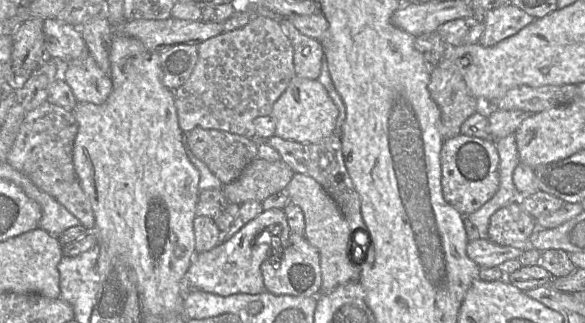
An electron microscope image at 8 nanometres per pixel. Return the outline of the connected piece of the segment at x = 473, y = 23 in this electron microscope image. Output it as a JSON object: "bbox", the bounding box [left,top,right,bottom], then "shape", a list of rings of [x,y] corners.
{"bbox":[437,17,484,46],"shape":[[[466,17],[442,24],[437,32],[447,46],[458,46],[479,43],[484,29],[483,18]]]}

